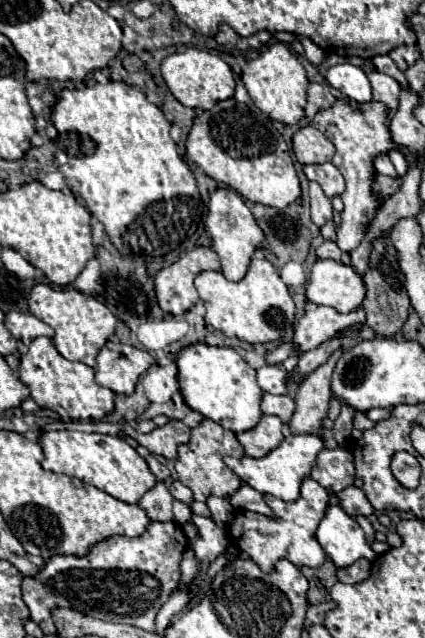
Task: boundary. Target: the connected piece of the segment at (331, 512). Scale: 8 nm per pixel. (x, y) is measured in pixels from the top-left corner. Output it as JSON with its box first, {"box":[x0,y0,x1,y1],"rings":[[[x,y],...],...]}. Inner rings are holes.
{"box":[316,505,376,567],"rings":[[[330,505],[326,509],[326,515],[316,531],[316,539],[336,567],[350,567],[360,557],[370,561],[376,557],[366,543],[360,525],[338,505]]]}

